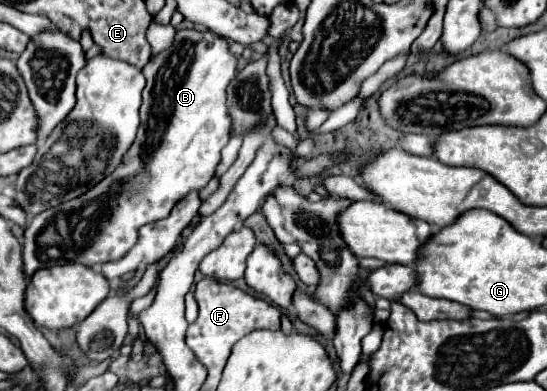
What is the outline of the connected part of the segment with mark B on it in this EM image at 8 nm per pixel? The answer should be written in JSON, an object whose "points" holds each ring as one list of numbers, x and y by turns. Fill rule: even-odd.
{"points":[[181,29,175,33,173,45,153,55,143,67,147,87,143,89,141,125,133,145,123,155,117,169,83,193,55,209,47,209,31,219,25,231,23,243,23,265,27,277,45,265,81,263,95,265,121,259,139,239,139,229,147,223,159,221,169,215,173,205,187,193,203,189,221,161,221,149,231,137,231,115,227,109,227,87,237,77,237,59,229,51,225,37,215,31,191,31]]}

